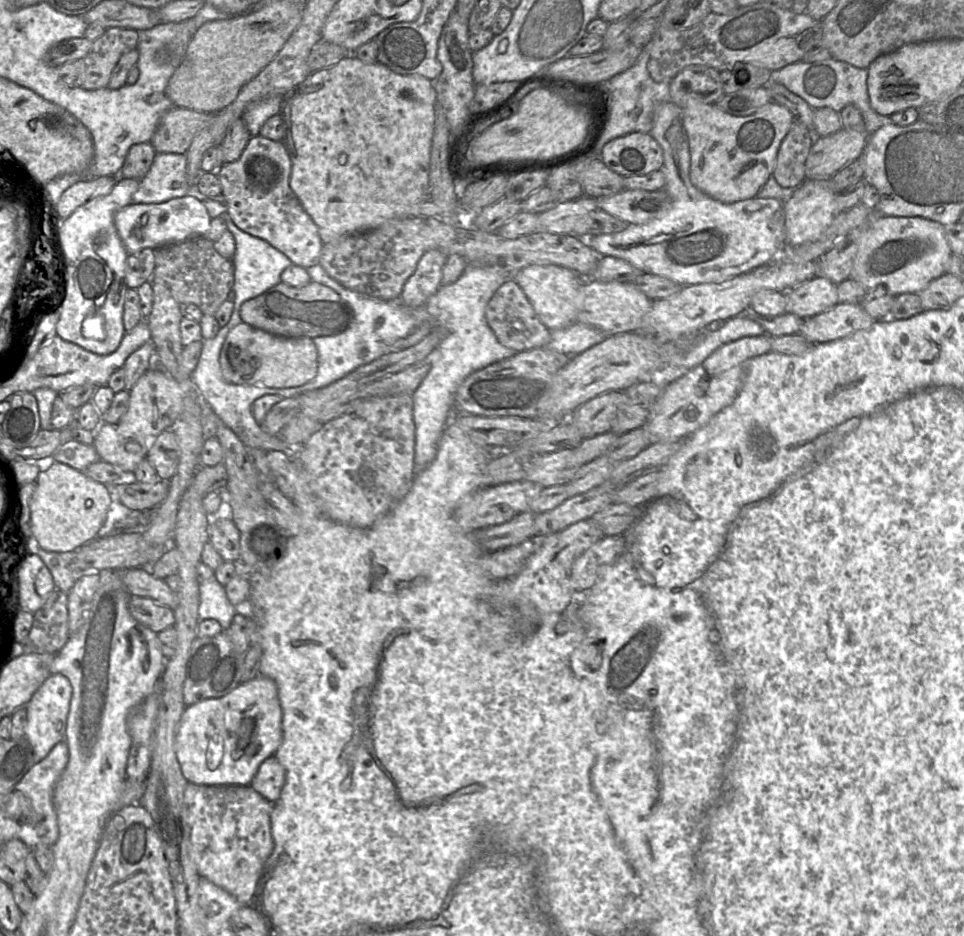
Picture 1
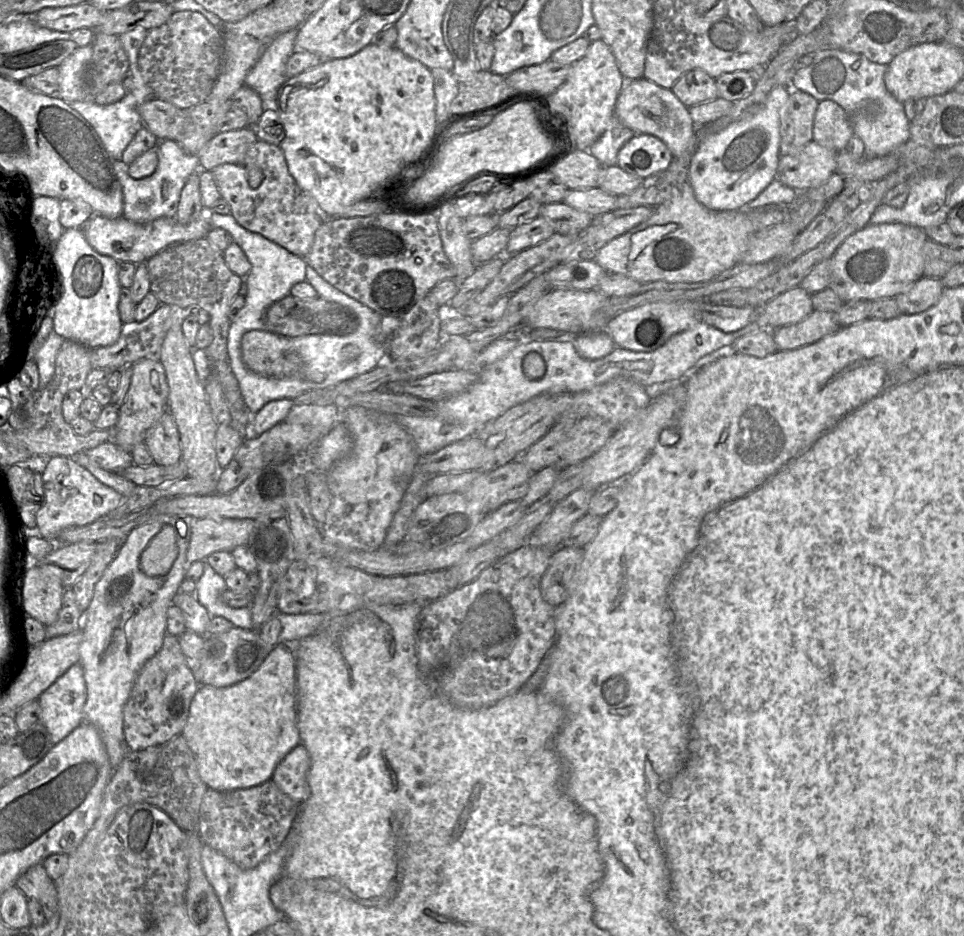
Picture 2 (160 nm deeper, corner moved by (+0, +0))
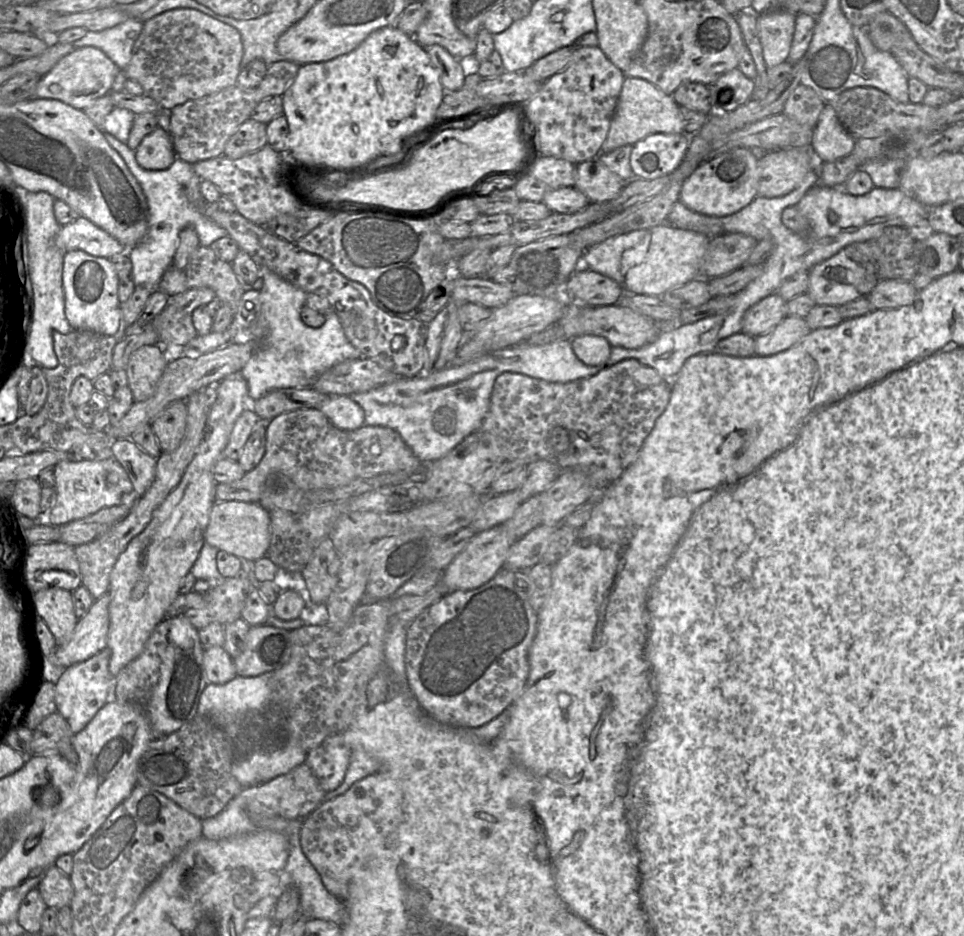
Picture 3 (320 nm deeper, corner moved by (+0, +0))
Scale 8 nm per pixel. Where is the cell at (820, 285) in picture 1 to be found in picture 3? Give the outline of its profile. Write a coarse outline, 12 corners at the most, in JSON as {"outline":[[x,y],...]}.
{"outline":[[776,292],[744,314],[742,333],[757,337],[787,317]]}

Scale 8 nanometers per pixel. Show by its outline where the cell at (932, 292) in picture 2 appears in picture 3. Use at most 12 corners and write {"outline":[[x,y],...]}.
{"outline":[[880,279],[866,297],[873,310],[911,305],[910,281]]}

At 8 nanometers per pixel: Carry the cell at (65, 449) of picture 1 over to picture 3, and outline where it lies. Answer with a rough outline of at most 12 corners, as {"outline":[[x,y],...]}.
{"outline":[[130,438],[112,441],[111,456],[126,470],[135,498],[154,479],[157,459]]}

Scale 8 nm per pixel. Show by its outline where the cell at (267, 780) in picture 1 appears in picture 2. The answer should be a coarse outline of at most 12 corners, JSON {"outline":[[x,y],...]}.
{"outline":[[298,745],[271,780],[295,802],[309,796],[307,749]]}

